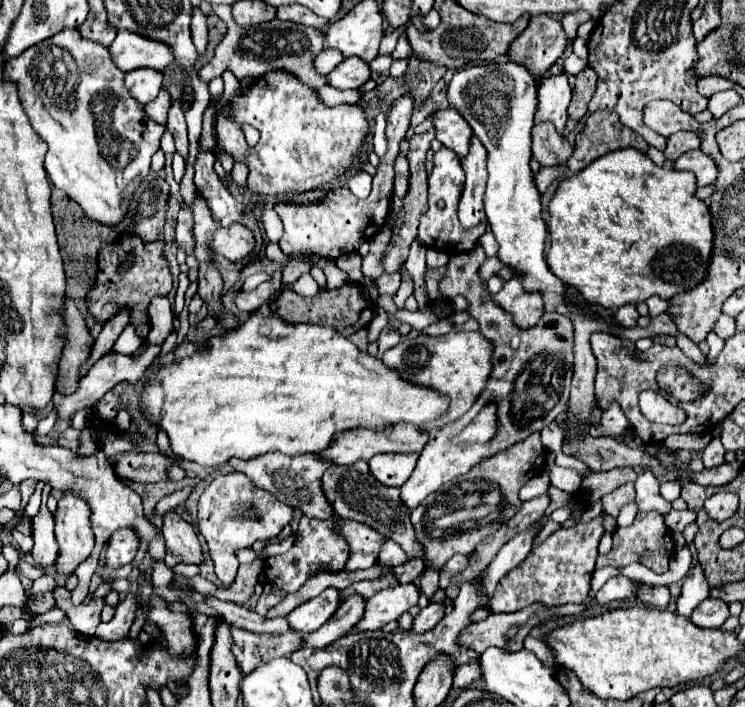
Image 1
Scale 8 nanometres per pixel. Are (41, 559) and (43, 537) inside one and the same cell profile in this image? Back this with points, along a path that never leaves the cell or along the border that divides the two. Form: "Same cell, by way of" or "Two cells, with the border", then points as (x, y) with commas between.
Same cell, by way of (40, 548)

